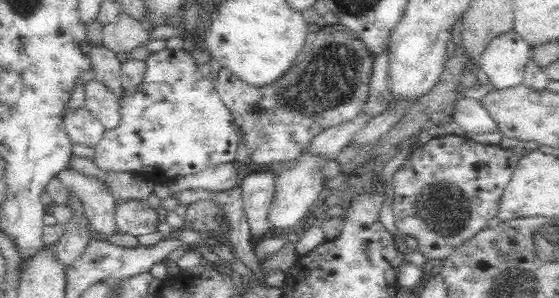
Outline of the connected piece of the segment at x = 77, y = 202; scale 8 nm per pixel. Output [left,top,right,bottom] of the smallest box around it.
[54,187,92,265]

